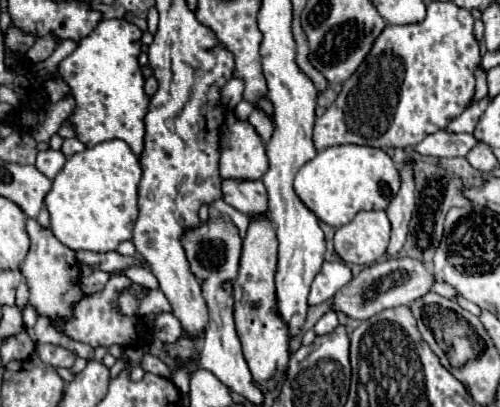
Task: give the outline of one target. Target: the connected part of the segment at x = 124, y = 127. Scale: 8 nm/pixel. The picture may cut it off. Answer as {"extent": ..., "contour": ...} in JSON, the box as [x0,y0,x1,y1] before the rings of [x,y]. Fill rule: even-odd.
{"extent":[59,20,149,156],"contour":[[[103,20],[87,38],[83,38],[77,44],[73,54],[69,54],[59,64],[59,76],[69,84],[71,92],[77,100],[77,110],[69,120],[73,122],[73,126],[77,130],[77,138],[85,146],[95,146],[95,144],[119,138],[129,144],[133,154],[139,156],[143,152],[143,134],[145,134],[143,118],[145,118],[145,112],[149,106],[149,98],[143,92],[145,78],[143,78],[139,62],[137,62],[139,52],[141,52],[141,30],[135,24],[131,24],[127,20]]]}

